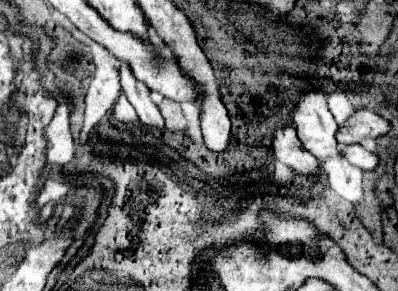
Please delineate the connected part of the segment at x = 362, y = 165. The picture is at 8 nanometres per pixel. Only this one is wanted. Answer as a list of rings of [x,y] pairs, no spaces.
[[[339,145],[339,153],[355,167],[363,171],[373,171],[379,165],[379,157],[361,145]]]

